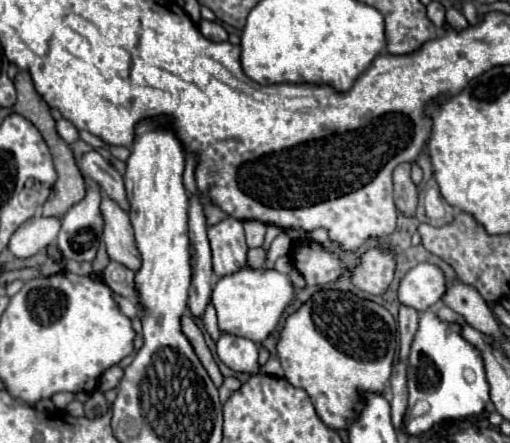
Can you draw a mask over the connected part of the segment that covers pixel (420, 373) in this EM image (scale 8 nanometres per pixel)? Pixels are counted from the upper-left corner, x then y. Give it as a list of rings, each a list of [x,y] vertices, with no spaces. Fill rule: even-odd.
[[[426,309],[420,315],[420,325],[412,341],[408,359],[408,393],[410,409],[418,399],[430,403],[430,419],[464,419],[486,409],[490,401],[490,385],[486,381],[486,369],[482,353],[464,341],[462,329],[456,323],[438,319],[434,309]]]

